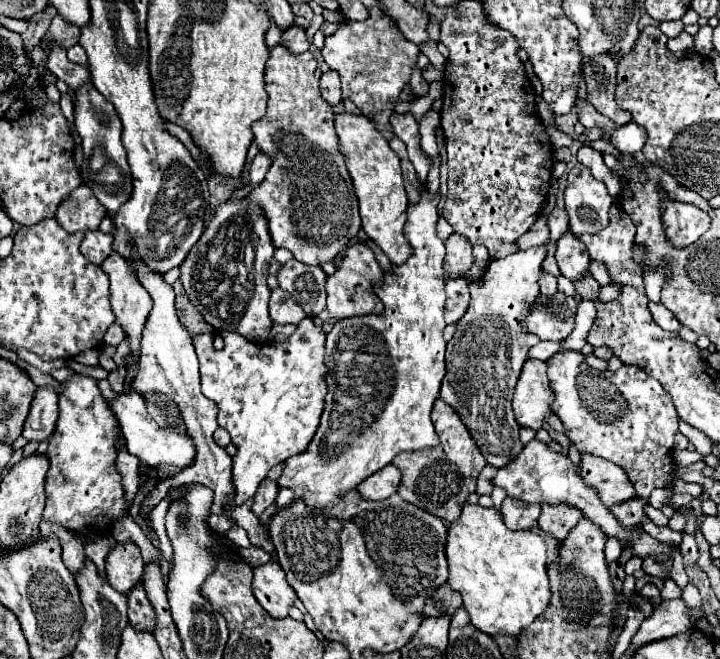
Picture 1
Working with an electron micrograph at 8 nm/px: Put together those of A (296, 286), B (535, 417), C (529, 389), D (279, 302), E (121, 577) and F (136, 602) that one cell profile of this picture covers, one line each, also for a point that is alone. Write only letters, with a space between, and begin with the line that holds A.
A
B C
D
E
F

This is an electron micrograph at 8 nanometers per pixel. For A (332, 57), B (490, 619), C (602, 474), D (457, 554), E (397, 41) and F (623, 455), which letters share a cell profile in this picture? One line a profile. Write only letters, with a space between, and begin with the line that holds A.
A E
B D
C
F

